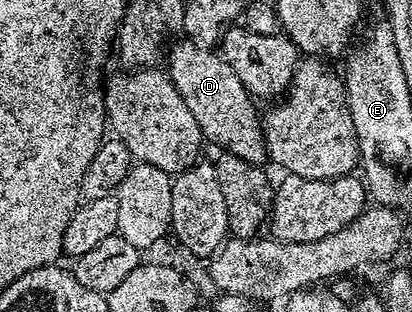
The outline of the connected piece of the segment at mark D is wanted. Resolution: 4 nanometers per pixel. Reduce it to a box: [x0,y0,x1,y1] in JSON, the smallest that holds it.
[166,37,266,164]

